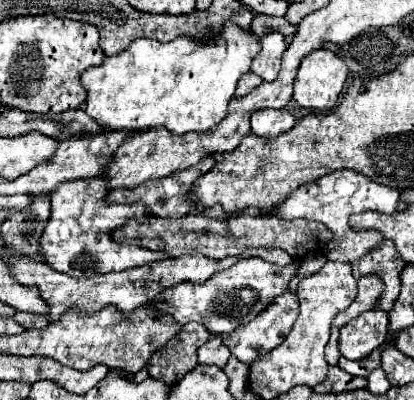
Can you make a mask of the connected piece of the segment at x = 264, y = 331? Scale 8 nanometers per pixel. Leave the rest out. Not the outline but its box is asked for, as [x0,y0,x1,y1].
[222,293,300,365]

